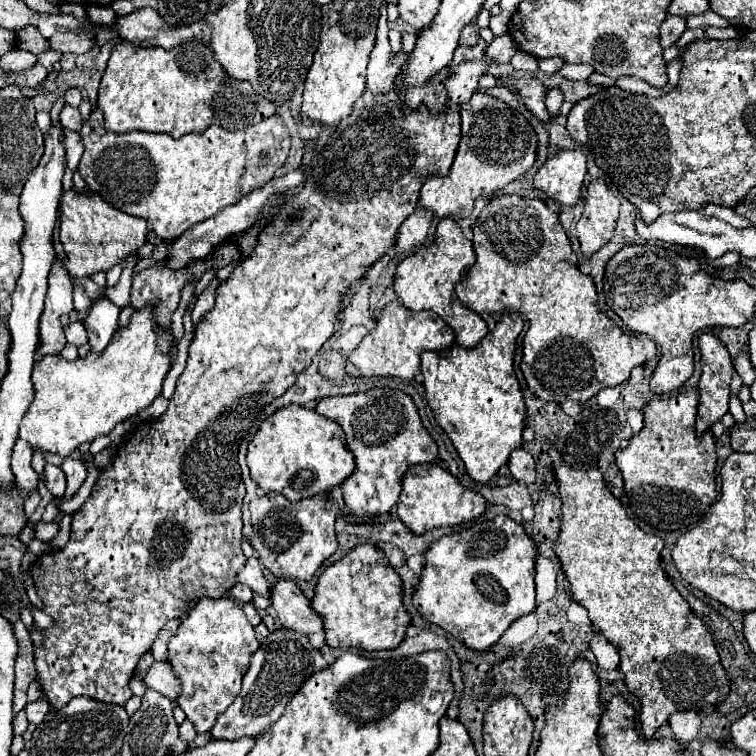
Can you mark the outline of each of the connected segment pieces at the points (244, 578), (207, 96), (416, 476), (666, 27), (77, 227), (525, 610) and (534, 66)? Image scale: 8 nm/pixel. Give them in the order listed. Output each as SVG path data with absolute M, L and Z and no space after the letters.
M255 556L249 558L247 564L243 566L243 570L239 572L239 582L245 584L245 586L249 586L253 592L269 598L269 582L265 580L265 576L263 576L263 572L261 572L259 562L257 562Z
M121 42L113 48L111 58L107 62L107 70L103 74L101 86L99 86L99 100L97 108L103 110L105 116L105 128L117 134L125 134L129 130L145 130L145 132L163 132L171 134L173 138L181 138L183 134L199 134L207 126L215 124L225 130L241 130L251 124L257 124L269 116L275 114L275 104L259 96L251 84L239 82L229 78L221 64L213 60L213 54L207 46L191 42L185 46L179 46L177 52L167 52L159 46L141 48L131 42Z
M417 464L411 466L403 476L403 490L397 504L397 514L411 528L411 532L421 534L431 528L441 526L457 526L463 522L469 522L473 518L479 518L487 508L487 502L481 494L465 490L457 478L453 478L449 472L445 472L437 464Z
M667 16L667 20L661 24L661 46L669 48L679 40L679 36L685 32L685 18L683 16Z
M71 188L63 192L61 198L59 240L67 256L65 266L71 278L85 278L93 276L99 270L107 272L117 262L123 262L131 252L139 250L147 240L147 224L143 218L135 218L113 208L89 188Z
M499 514L493 520L479 520L471 528L455 532L455 534L449 534L449 536L443 536L435 544L431 544L431 548L425 552L427 564L425 564L425 570L423 570L423 578L421 578L421 582L419 582L419 586L417 586L415 594L413 594L413 604L415 604L415 608L419 610L419 614L425 620L429 620L429 622L445 628L449 634L453 634L455 638L459 638L465 646L469 646L473 650L479 650L479 652L487 650L489 646L493 646L505 634L505 630L511 626L513 620L517 620L519 616L529 614L529 612L535 610L535 562L537 562L537 556L539 556L539 544L525 532L525 528L521 524L513 522L509 516Z
M529 56L529 58L513 58L513 60L511 60L511 66L513 66L515 70L529 72L529 74L533 74L533 72L539 70L539 62L537 62L537 58L533 58L533 56Z

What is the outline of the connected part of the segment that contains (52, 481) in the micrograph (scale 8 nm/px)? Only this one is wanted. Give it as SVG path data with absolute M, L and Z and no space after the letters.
M53 464L45 466L45 486L53 496L63 496L65 492L65 472Z

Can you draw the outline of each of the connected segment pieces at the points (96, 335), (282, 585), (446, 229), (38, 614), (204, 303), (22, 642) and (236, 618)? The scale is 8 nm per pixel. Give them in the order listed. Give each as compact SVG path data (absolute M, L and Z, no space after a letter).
M105 294L93 302L93 308L85 320L91 352L101 354L107 348L117 328L117 318L119 318L119 308Z
M279 580L271 588L271 606L275 608L281 626L299 634L323 632L323 618L311 608L311 602L293 580Z
M443 218L437 224L437 234L433 244L407 256L403 262L399 262L395 270L395 292L399 300L405 304L405 308L413 312L431 310L439 314L453 328L455 340L463 348L477 346L489 332L485 320L477 312L467 310L457 298L451 298L455 284L465 276L465 272L473 264L475 264L475 252L471 240L463 236L461 228L455 224L453 218Z
M33 610L33 618L35 618L35 628L37 630L45 630L45 628L55 624L55 620L51 616L47 616L45 612L41 612L41 610Z
M211 280L211 282L207 284L207 288L201 292L201 296L197 298L195 308L193 308L193 312L191 312L193 326L197 326L197 324L203 320L203 316L205 316L205 314L213 308L213 304L215 304L215 290L217 290L217 286L219 286L219 280Z
M17 620L13 624L15 628L15 638L19 642L19 654L15 660L15 700L13 700L13 712L19 712L25 708L27 698L27 686L29 682L37 676L35 666L33 666L33 644L31 644L31 636L25 628L25 624L21 620Z
M201 598L183 618L177 634L169 640L169 658L175 676L181 680L177 704L193 722L197 734L209 732L217 716L239 696L241 680L249 668L251 654L259 648L253 626L245 620L241 606L231 598Z

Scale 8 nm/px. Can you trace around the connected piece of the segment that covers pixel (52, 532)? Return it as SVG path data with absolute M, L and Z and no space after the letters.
M37 522L35 524L35 538L39 538L39 540L51 542L57 536L57 532L59 532L59 524L57 522L49 522L49 524Z

